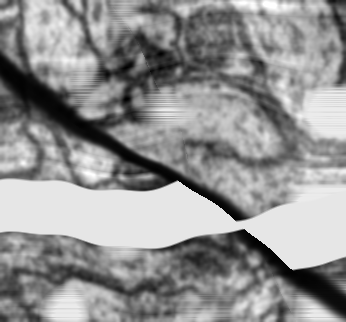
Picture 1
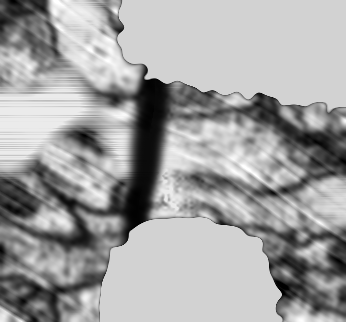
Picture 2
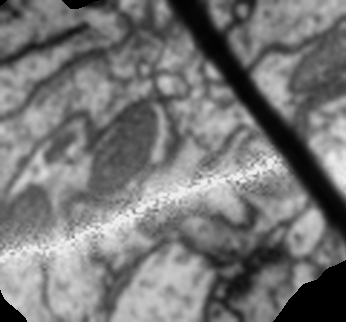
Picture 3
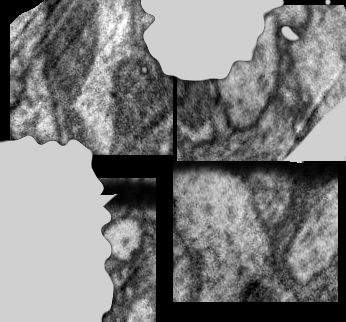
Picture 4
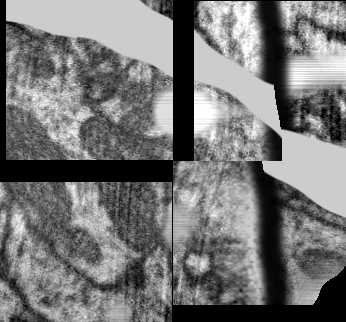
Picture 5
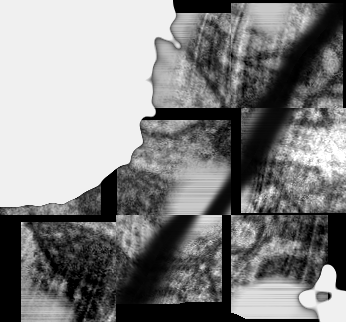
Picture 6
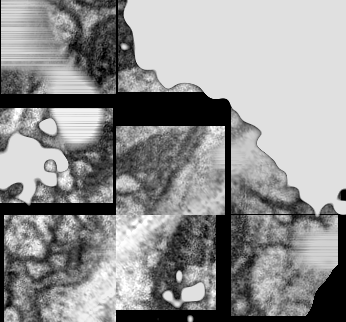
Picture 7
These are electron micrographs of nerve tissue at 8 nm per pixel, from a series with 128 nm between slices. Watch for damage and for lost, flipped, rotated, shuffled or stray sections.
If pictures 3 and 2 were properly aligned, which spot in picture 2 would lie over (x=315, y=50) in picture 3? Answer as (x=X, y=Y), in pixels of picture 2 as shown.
(x=345, y=168)

